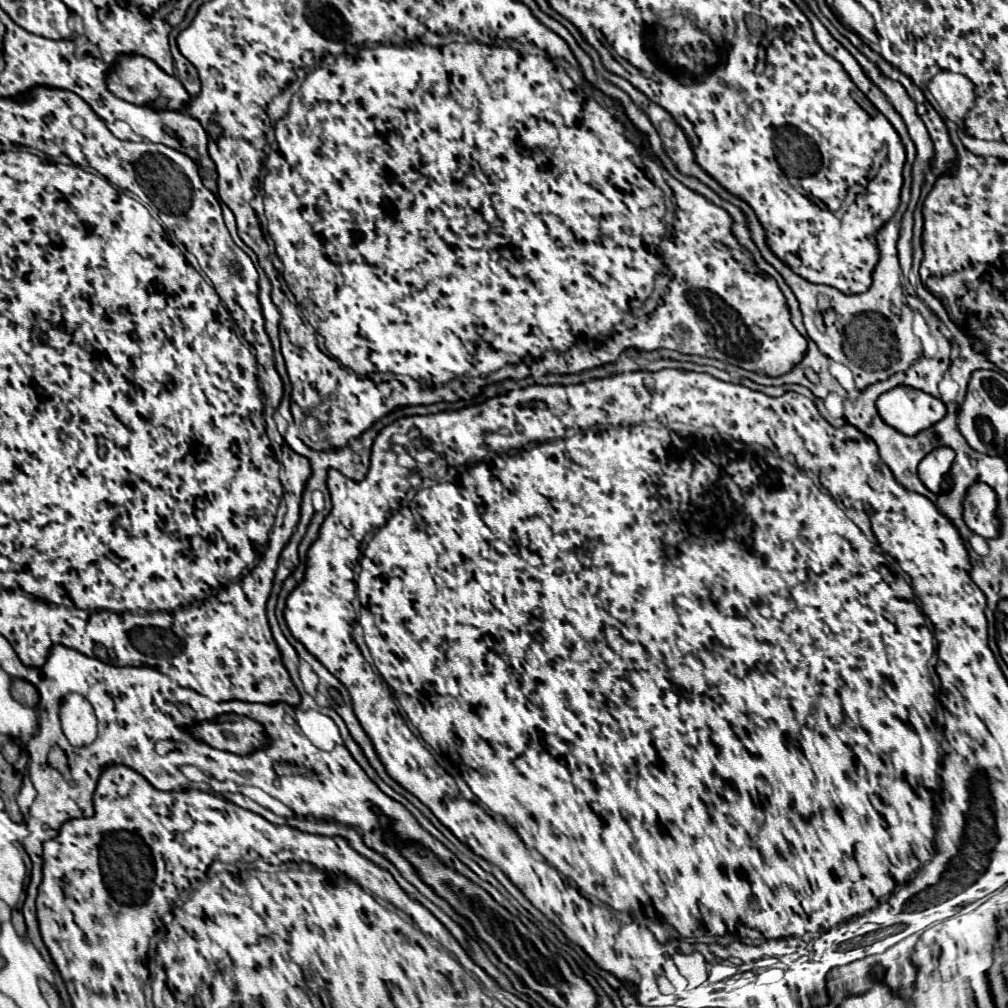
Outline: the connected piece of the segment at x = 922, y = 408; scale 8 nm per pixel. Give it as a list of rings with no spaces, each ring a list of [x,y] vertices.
[[[897,385],[877,399],[881,419],[903,435],[917,435],[945,417],[945,405],[909,385]]]

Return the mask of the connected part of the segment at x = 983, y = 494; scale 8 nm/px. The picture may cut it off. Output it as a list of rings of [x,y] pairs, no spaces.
[[[977,481],[965,491],[963,521],[973,533],[985,539],[997,537],[999,521],[995,509],[997,509],[997,495],[987,483]]]

